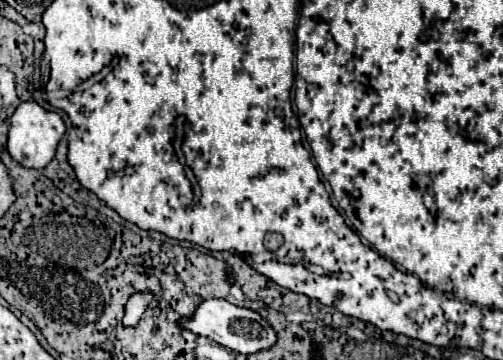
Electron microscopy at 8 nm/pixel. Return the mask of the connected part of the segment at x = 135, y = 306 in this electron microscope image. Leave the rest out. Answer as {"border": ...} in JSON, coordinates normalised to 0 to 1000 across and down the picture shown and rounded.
{"border":[[[272,814],[272,819],[264,819],[264,825],[256,831],[256,842],[252,842],[252,853],[249,853],[245,897],[249,897],[249,903],[268,903],[268,897],[280,886],[284,864],[292,858],[296,836],[300,836],[300,814]]]}

